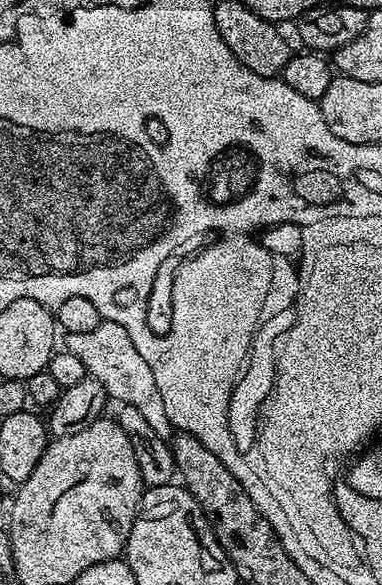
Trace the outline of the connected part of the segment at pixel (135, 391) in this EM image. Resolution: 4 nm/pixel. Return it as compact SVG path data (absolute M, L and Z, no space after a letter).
M104 321L93 331L85 331L84 334L66 333L63 340L64 350L76 355L81 363L84 363L88 376L97 379L105 387L108 398L131 403L163 441L168 442L173 438L175 428L169 423L169 415L166 414L165 403L162 402L161 391L158 390L153 371L150 370L149 363L138 354L137 347L125 327L112 321Z

